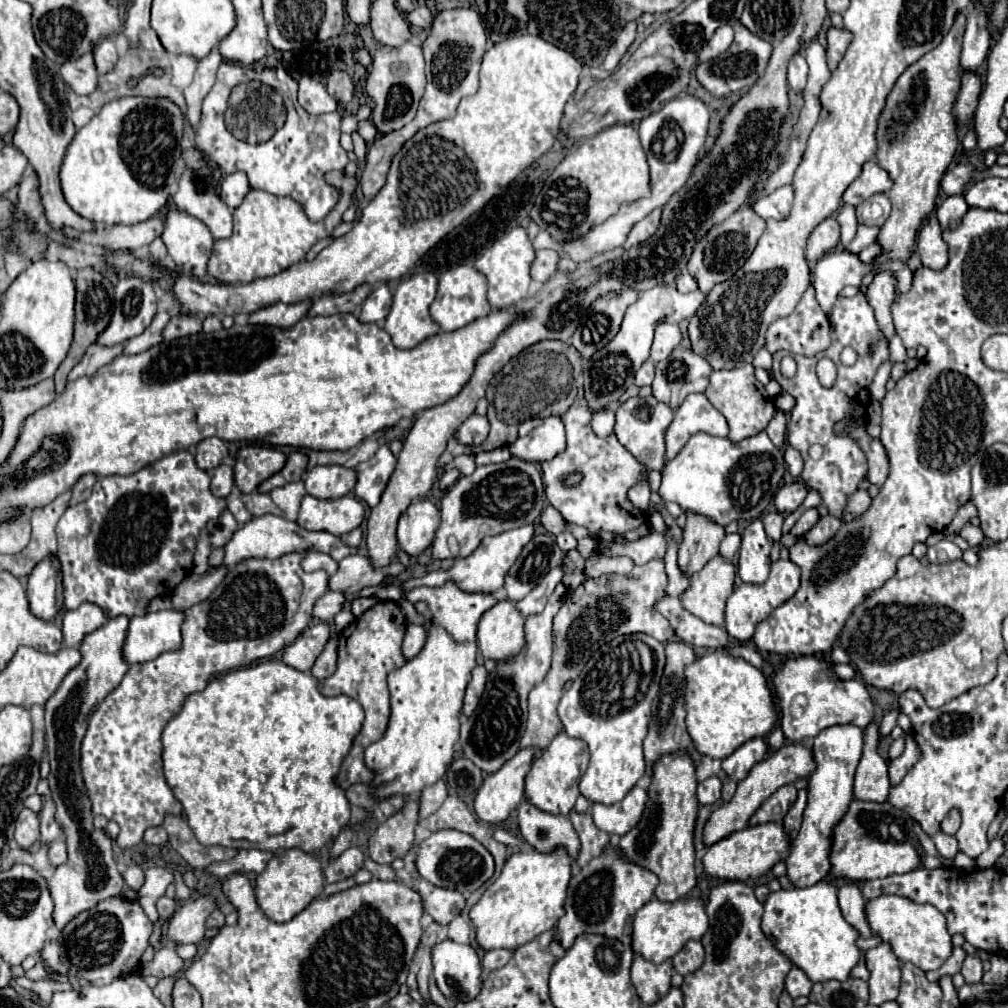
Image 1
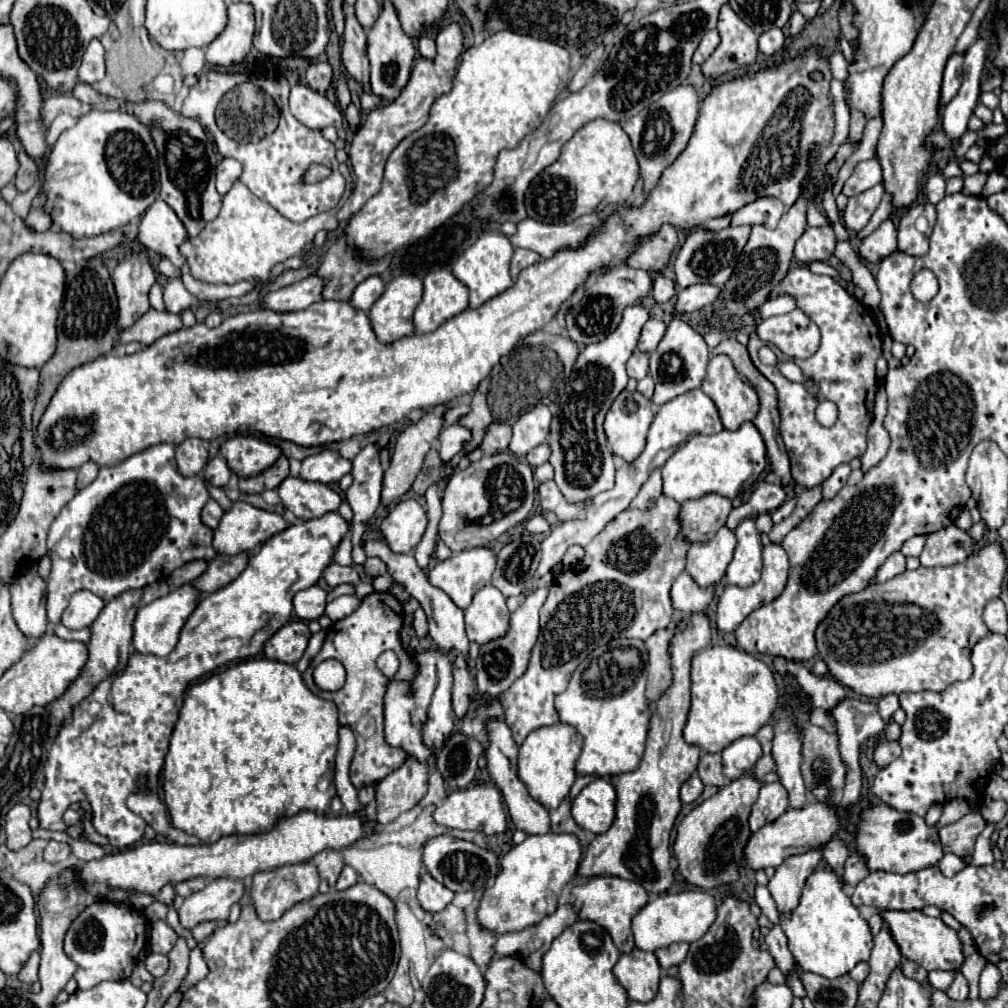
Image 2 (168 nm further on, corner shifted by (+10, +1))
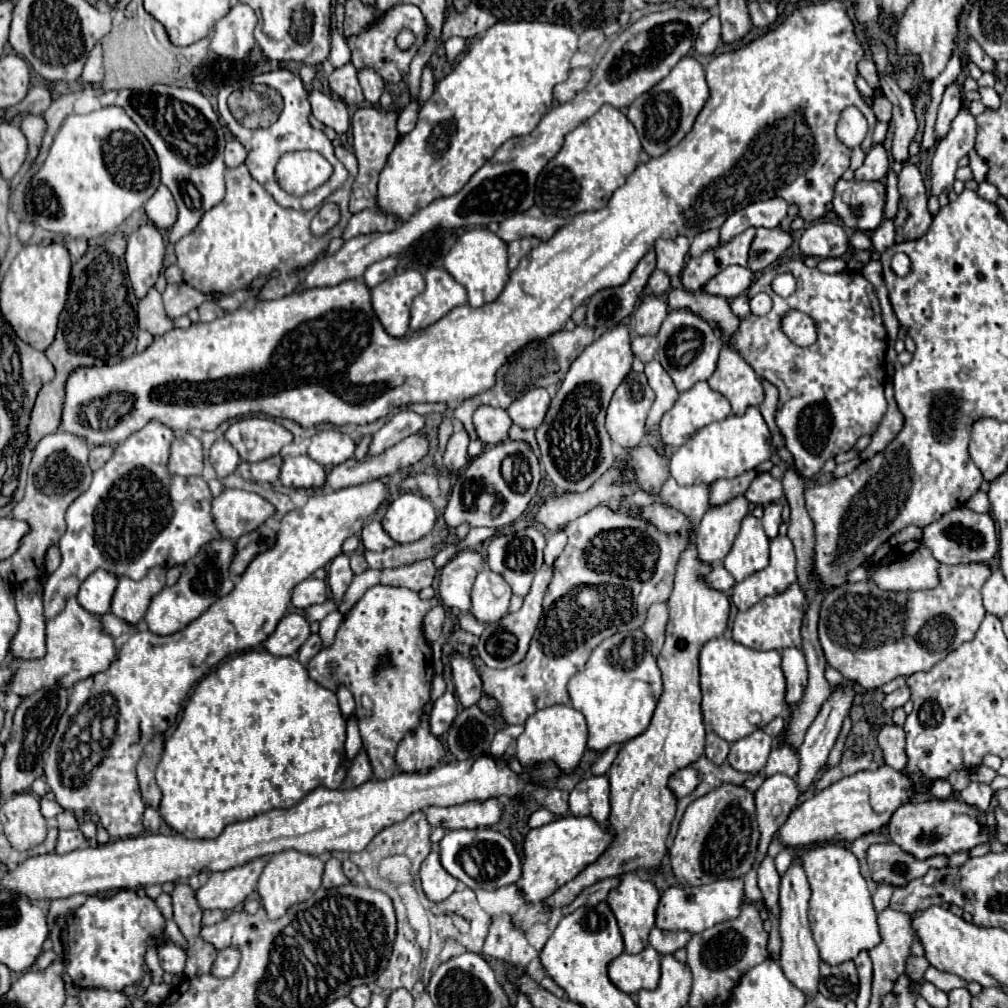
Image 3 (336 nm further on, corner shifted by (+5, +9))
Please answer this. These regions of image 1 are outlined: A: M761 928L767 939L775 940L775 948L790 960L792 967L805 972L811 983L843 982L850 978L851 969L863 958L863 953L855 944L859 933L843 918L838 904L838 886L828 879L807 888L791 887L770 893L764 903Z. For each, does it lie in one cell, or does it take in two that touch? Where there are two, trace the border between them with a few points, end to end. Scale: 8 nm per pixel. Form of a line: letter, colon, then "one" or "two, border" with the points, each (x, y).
A: one

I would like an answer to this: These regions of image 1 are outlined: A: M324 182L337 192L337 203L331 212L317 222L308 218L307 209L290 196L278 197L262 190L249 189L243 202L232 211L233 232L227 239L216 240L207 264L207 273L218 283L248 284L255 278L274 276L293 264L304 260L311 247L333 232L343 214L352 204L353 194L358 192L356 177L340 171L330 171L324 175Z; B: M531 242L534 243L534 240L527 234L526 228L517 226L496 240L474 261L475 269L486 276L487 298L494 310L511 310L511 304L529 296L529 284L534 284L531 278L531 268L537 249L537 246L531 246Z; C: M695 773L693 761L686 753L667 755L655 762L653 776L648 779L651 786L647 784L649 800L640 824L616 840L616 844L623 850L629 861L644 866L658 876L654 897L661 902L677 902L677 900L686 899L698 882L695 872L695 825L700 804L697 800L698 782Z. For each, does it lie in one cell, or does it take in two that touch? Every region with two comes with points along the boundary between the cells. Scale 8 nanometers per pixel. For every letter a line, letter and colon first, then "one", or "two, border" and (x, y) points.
A: one
B: one
C: one

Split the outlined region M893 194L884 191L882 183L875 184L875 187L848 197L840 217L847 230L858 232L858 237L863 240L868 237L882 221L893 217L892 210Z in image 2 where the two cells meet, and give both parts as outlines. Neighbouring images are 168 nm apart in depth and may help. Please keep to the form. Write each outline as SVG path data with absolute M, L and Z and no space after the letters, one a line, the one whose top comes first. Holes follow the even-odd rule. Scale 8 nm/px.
M879 183L859 195L848 197L847 204L840 212L844 227L851 231L862 231L868 225L873 212L877 210L883 192L884 187L882 183Z
M888 191L883 192L883 197L881 202L877 206L877 210L873 212L873 216L862 231L858 232L858 237L863 240L864 237L868 237L879 225L881 225L882 221L886 221L887 218L893 217L894 213L892 210L892 199L893 194Z

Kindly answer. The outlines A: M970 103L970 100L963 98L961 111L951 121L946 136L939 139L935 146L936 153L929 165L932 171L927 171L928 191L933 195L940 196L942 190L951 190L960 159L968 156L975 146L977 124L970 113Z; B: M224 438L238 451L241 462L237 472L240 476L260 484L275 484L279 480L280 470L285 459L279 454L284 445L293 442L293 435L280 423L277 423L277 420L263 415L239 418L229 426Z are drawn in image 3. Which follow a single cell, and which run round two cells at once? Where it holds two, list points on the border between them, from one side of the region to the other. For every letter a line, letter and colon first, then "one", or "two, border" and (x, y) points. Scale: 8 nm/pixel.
A: one
B: two, border (278, 454), (273, 454), (257, 462), (241, 462)

